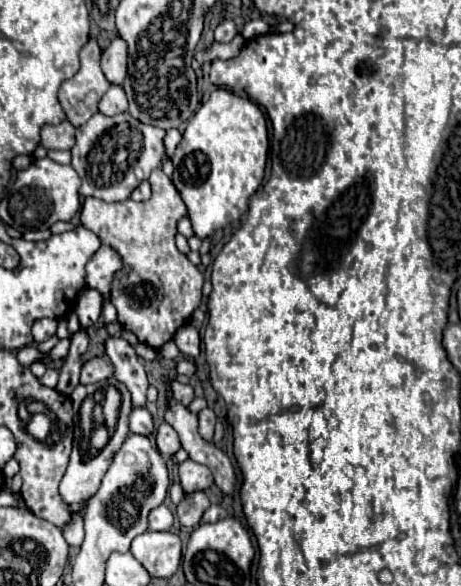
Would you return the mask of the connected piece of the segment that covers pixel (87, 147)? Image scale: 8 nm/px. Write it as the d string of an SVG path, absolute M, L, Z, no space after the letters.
M96 113L90 121L76 129L76 145L72 147L72 167L82 179L80 195L98 197L102 201L124 201L130 193L162 165L164 131L154 125L136 121L130 113L106 117Z

